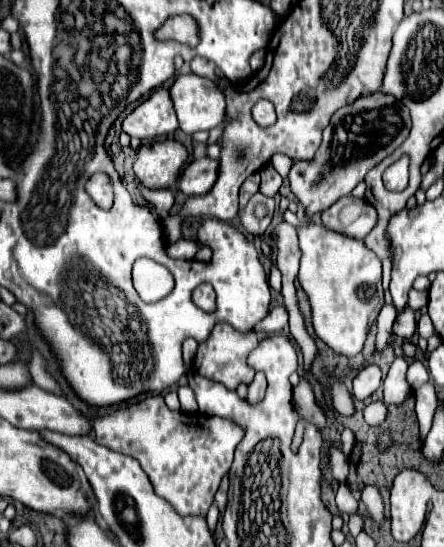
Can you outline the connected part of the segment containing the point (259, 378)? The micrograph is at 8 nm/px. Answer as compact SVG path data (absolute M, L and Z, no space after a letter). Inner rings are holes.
M258 371L252 379L252 383L248 385L248 401L260 401L266 393L266 375L262 371Z

